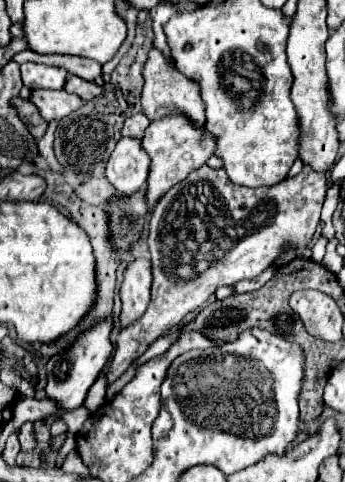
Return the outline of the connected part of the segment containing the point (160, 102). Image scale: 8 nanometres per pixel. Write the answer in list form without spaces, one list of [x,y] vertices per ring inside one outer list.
[[[152,48],[148,52],[148,60],[144,64],[144,90],[142,90],[142,110],[146,110],[146,116],[150,116],[150,120],[162,118],[174,110],[178,112],[186,112],[186,116],[190,116],[190,120],[194,120],[196,124],[202,124],[204,118],[204,102],[200,96],[200,86],[194,80],[188,80],[186,76],[182,76],[176,66],[172,64],[170,58],[166,58],[160,50]]]

